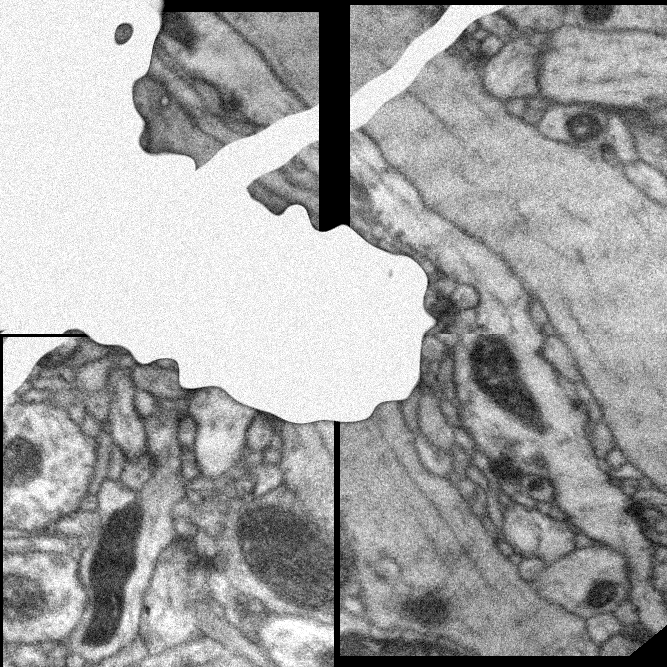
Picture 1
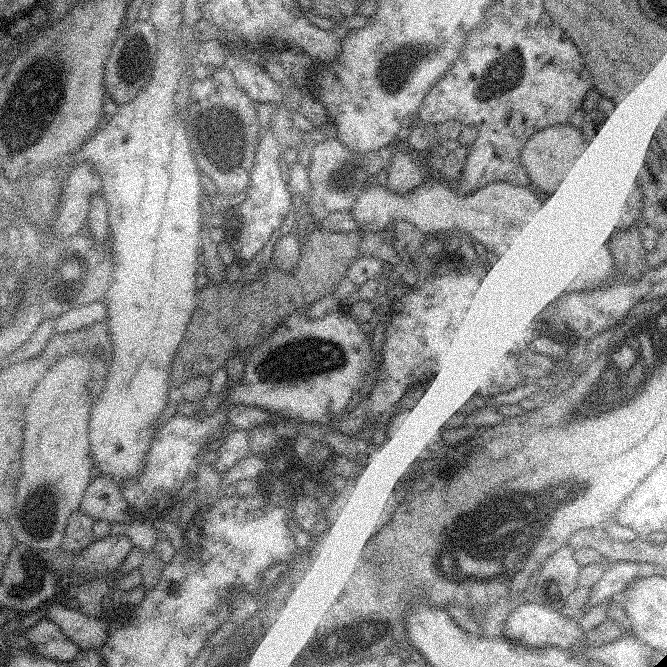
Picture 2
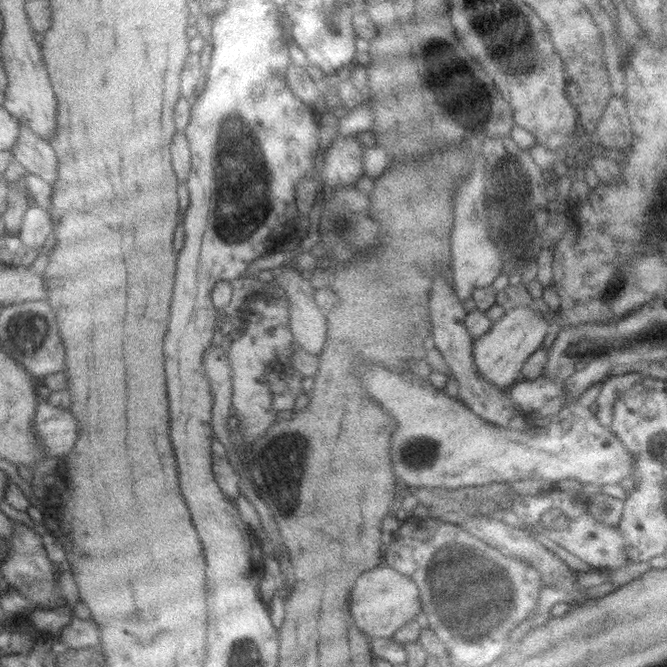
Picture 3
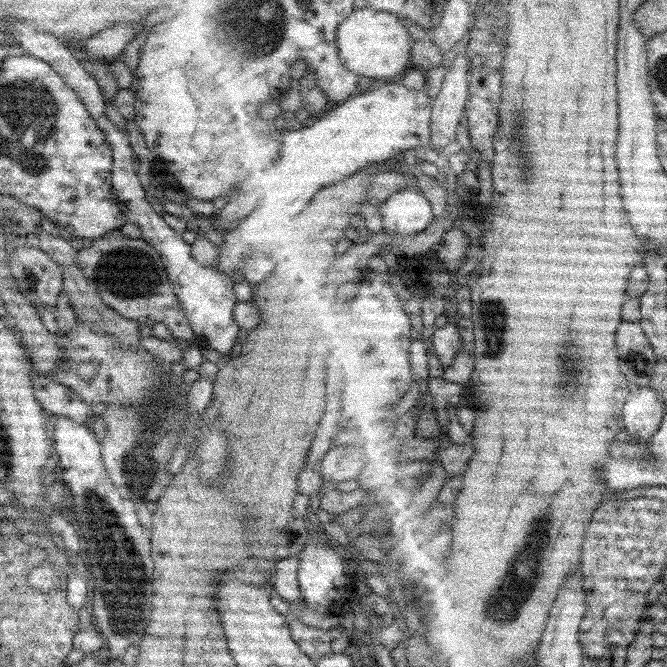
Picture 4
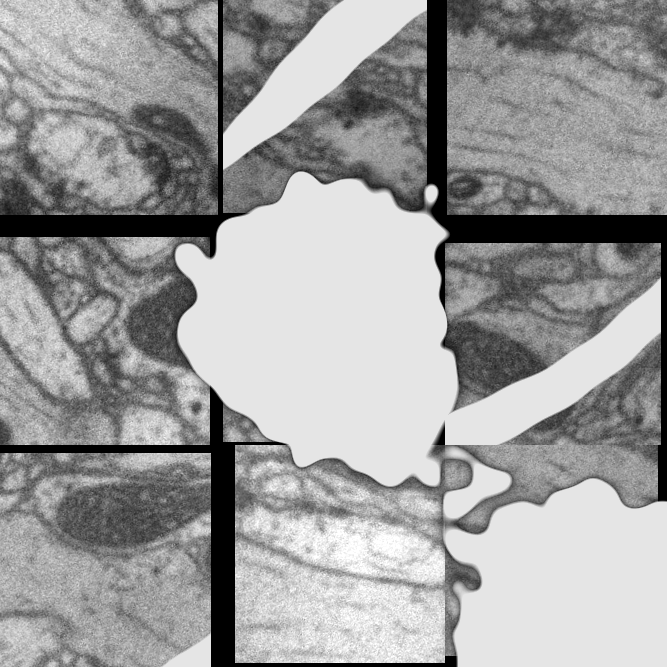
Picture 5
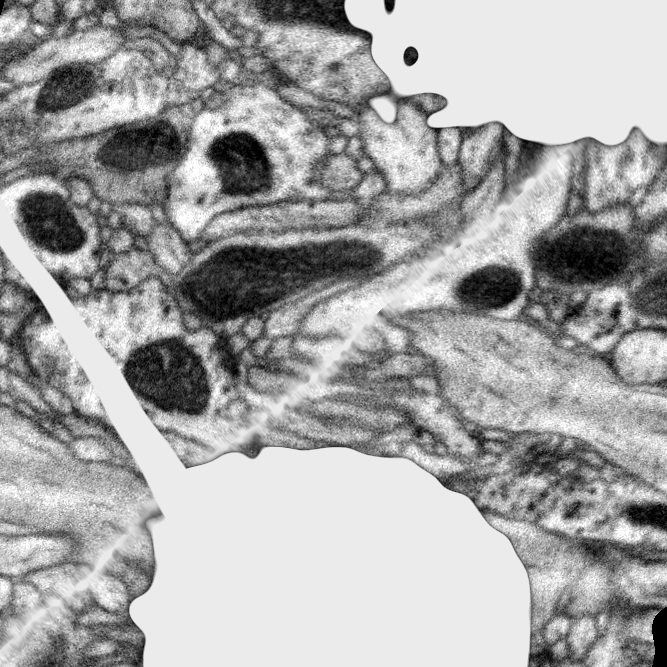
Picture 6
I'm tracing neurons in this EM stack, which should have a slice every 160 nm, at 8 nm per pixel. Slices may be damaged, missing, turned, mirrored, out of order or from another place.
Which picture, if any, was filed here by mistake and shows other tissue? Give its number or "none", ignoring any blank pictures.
none

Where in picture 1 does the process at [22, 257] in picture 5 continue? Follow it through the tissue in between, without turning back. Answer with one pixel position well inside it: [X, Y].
[115, 575]

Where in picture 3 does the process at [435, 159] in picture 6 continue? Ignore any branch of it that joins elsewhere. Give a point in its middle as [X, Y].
[515, 336]

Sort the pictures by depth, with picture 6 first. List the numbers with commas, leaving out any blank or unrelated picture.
6, 3, 1, 5, 4, 2

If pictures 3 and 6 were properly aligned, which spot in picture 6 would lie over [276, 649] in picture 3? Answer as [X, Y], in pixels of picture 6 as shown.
[637, 474]

